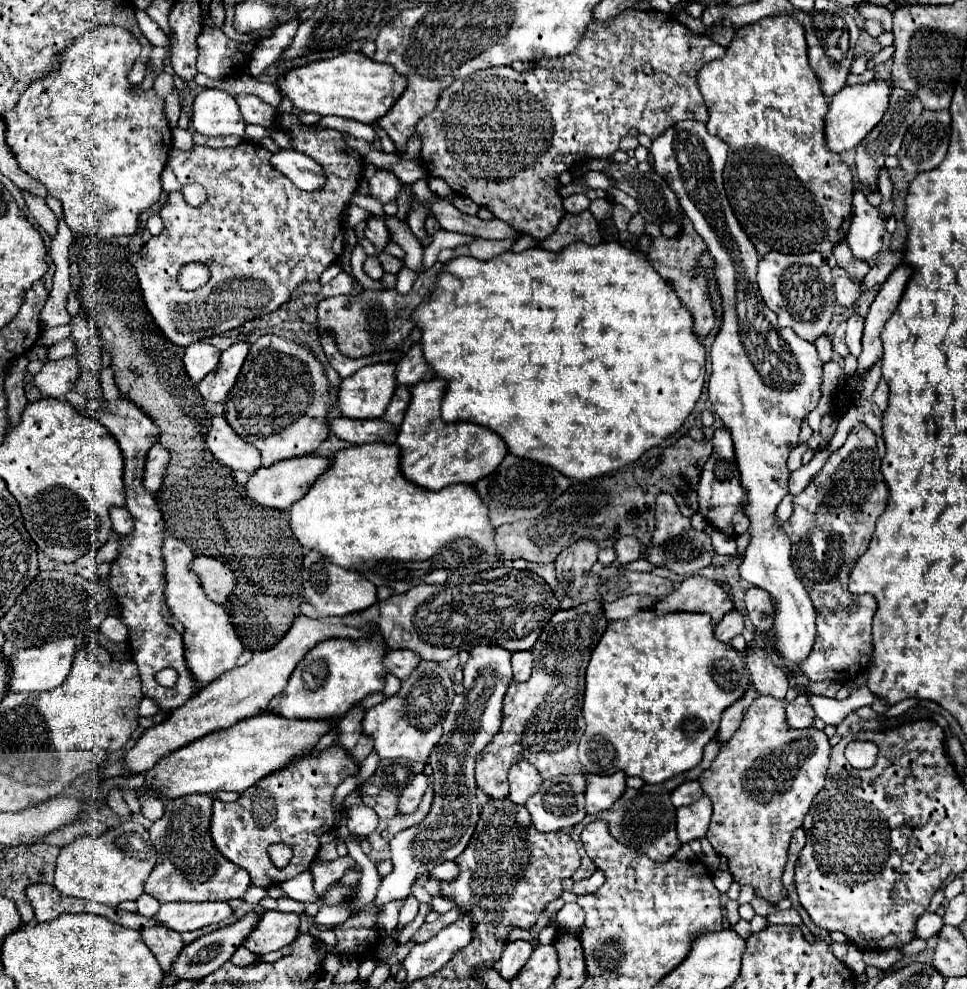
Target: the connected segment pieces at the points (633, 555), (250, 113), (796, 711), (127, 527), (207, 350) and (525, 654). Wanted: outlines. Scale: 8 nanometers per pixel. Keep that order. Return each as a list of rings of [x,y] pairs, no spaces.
[[[622,537],[622,539],[618,539],[616,545],[614,545],[616,561],[618,561],[620,565],[632,563],[632,561],[640,559],[640,549],[642,549],[642,543],[640,543],[636,537]]]
[[[238,95],[236,101],[240,105],[240,111],[242,111],[246,123],[262,125],[262,127],[270,127],[274,123],[276,109],[268,103],[264,103],[260,97],[256,97],[256,95]]]
[[[798,695],[792,703],[786,705],[786,717],[792,729],[802,729],[802,727],[812,727],[812,721],[816,717],[810,701],[806,695]]]
[[[114,507],[114,509],[110,509],[110,517],[112,517],[112,523],[114,523],[114,531],[116,531],[116,535],[130,535],[132,533],[132,529],[134,529],[134,525],[132,525],[132,515],[126,511],[126,509],[118,509],[118,507]]]
[[[198,341],[186,347],[184,367],[194,383],[202,381],[210,371],[214,371],[218,367],[218,361],[220,361],[220,351],[214,345]]]
[[[514,651],[512,653],[512,671],[514,671],[516,681],[528,681],[532,673],[532,665],[534,665],[532,651]]]

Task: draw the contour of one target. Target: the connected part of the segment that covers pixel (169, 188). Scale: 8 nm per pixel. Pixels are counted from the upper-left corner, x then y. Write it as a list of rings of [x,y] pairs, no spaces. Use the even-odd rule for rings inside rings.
[[[166,167],[164,173],[162,173],[162,187],[164,187],[166,193],[172,193],[172,191],[180,189],[180,183],[176,181],[176,177],[174,177],[174,173],[172,173],[170,167]]]

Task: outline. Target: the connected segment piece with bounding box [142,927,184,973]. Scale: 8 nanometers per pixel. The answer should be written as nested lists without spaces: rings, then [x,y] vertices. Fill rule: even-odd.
[[[148,927],[148,929],[142,929],[142,939],[148,945],[148,949],[154,953],[154,957],[158,959],[162,971],[168,973],[184,947],[182,937],[178,933],[170,933],[170,929]]]

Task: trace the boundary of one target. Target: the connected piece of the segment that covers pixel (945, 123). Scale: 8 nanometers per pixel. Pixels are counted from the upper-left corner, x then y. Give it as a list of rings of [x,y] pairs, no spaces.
[[[924,109],[910,125],[898,151],[900,167],[910,173],[936,169],[946,157],[950,141],[950,111]]]

